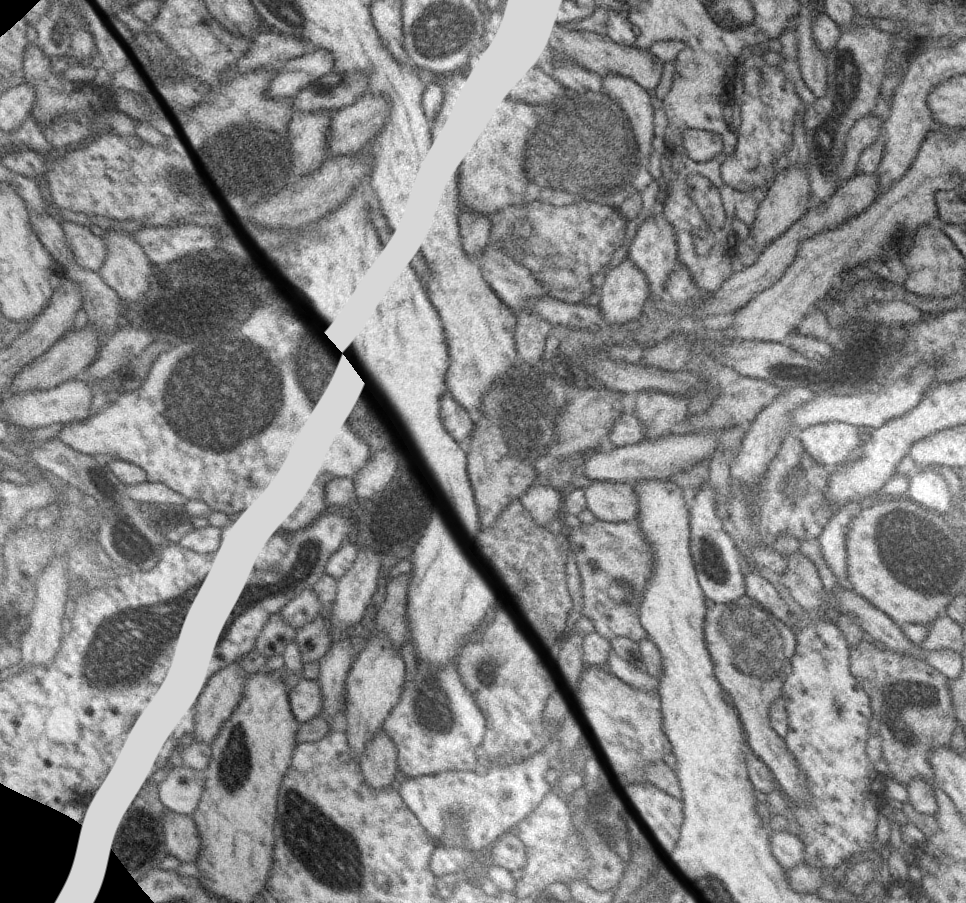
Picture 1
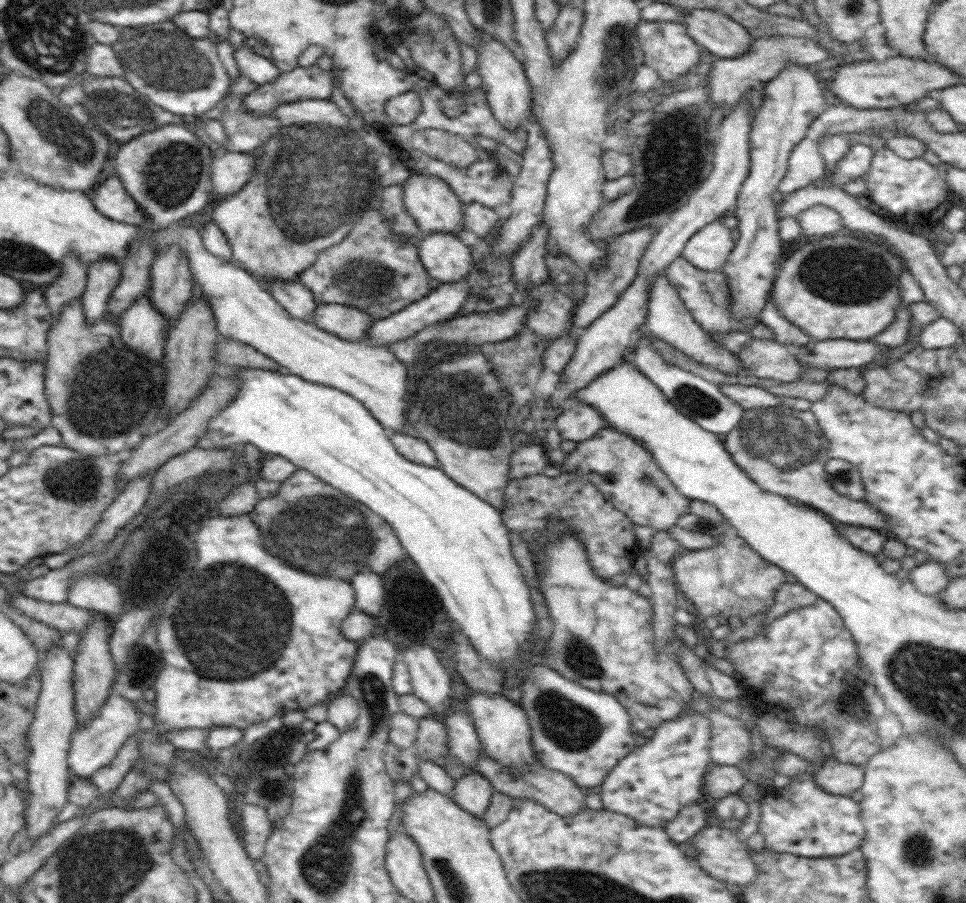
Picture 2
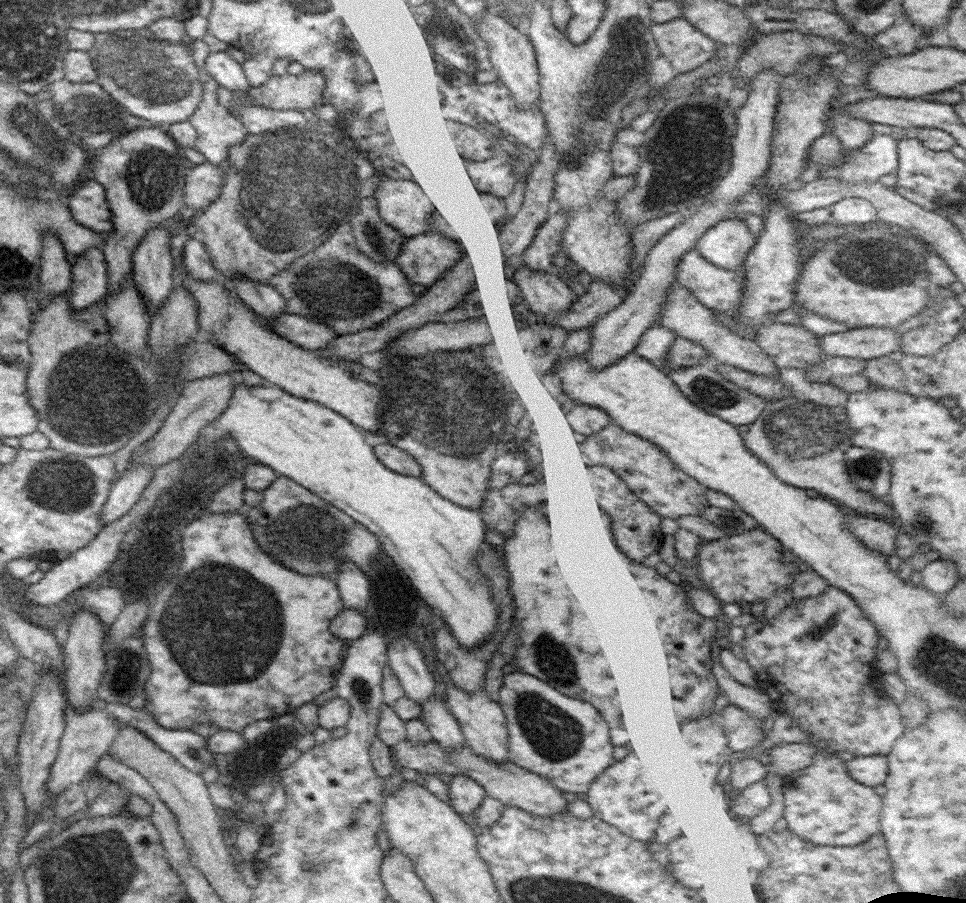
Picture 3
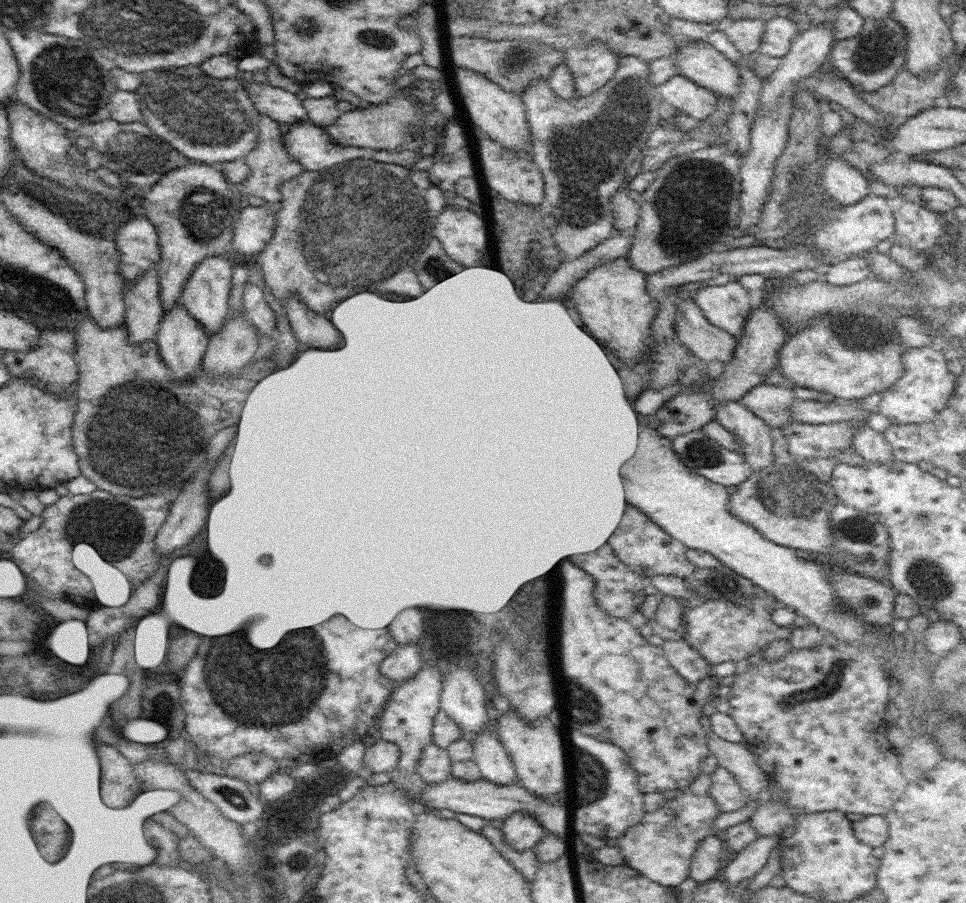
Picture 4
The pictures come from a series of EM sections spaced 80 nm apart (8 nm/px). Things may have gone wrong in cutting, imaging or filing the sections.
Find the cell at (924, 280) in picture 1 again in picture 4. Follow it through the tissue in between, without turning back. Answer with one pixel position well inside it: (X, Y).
(689, 100)

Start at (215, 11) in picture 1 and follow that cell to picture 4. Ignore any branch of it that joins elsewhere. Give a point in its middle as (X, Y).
(10, 333)

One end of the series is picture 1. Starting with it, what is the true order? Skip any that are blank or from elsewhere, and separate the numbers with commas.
1, 2, 3, 4

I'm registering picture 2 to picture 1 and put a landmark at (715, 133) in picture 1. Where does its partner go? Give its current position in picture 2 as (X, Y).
(405, 89)

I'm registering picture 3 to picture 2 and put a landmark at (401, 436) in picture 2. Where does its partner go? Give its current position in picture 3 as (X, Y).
(381, 444)

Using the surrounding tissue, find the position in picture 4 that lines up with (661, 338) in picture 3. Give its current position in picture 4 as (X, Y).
(661, 395)

